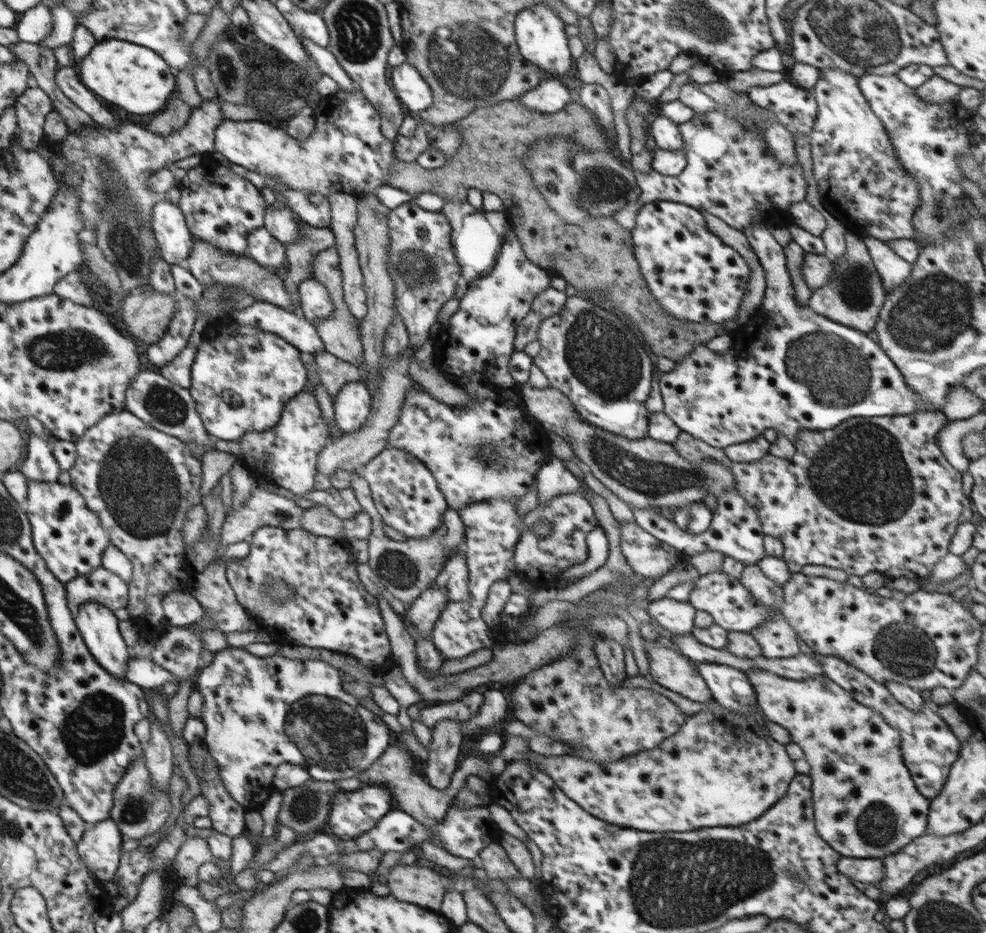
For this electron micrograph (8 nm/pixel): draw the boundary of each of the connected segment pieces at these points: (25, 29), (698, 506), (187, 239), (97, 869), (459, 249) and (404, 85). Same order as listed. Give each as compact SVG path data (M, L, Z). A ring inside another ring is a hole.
M40 2L38 6L20 14L14 30L21 42L39 45L47 39L53 30L53 19L49 8L49 2Z
M696 501L675 508L670 518L682 531L696 535L705 532L710 527L713 514L705 502Z
M160 199L154 205L151 229L161 258L170 265L185 263L190 257L194 238L178 204Z
M106 819L87 826L77 842L77 849L89 871L98 875L97 878L105 885L118 869L124 839L116 821Z
M447 200L441 210L451 226L451 243L456 260L460 263L461 278L470 282L474 277L482 277L492 271L496 257L502 249L502 242L506 233L512 230L505 210L500 212L488 212L488 210L477 209L470 205L467 200Z
M408 62L396 65L390 74L390 80L396 97L413 115L432 105L433 95L429 85L418 73L418 69Z

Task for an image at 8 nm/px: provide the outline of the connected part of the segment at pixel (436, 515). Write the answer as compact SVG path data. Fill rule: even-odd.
M388 447L362 467L361 475L368 481L375 508L381 514L383 523L390 528L398 531L407 539L428 539L436 533L436 530L441 528L449 507L444 495L438 489L434 474L418 458L414 458L404 450Z

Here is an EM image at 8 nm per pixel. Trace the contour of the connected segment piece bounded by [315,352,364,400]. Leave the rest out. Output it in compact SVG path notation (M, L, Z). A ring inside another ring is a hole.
M326 352L315 354L315 363L324 390L332 400L348 382L358 382L364 377L364 371L350 362L342 361L337 356Z

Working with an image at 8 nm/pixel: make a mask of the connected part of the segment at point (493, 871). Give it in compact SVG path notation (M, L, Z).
M490 843L480 851L478 856L480 867L487 872L488 878L508 879L510 877L520 877L518 868L512 864L508 854L499 843Z

